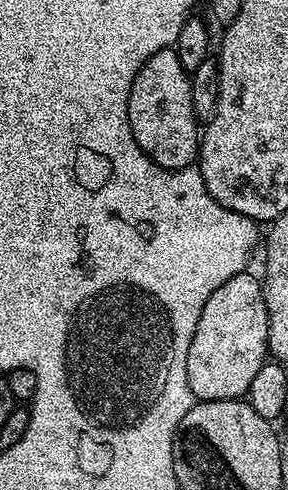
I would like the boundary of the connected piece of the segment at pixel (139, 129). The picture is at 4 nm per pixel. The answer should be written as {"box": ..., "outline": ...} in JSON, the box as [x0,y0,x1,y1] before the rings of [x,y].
{"box":[129,48,199,171],"outline":[[[176,48],[151,55],[135,75],[129,92],[129,126],[135,143],[159,167],[185,171],[199,157],[199,122],[191,107],[190,74],[179,63]]]}

